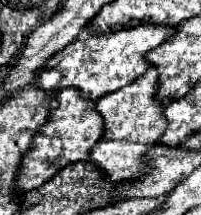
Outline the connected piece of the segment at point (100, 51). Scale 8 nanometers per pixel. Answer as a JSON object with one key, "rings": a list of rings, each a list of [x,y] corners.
{"rings":[[[138,25],[114,33],[96,33],[88,41],[74,41],[58,51],[38,73],[38,87],[46,91],[62,87],[78,87],[86,99],[100,99],[106,93],[118,91],[144,75],[152,63],[146,59],[148,51],[164,43],[176,33],[176,27],[166,25]]]}

